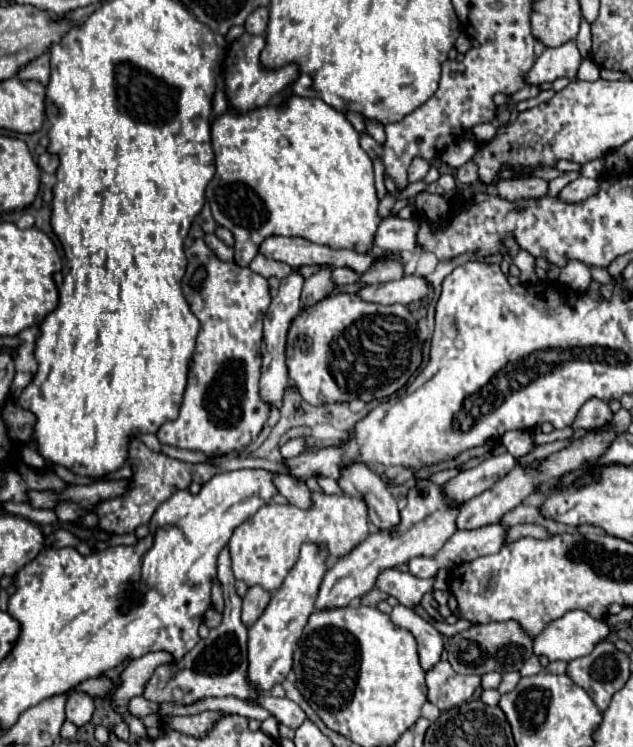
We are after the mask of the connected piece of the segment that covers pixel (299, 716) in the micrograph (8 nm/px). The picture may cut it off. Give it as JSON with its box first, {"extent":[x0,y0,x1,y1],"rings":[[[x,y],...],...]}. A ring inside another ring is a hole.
{"extent":[258,694,306,730],"rings":[[[266,694],[266,696],[258,698],[258,704],[264,706],[280,724],[286,724],[286,726],[290,726],[294,730],[300,728],[302,722],[306,720],[304,710],[298,704],[294,704],[292,700],[288,700],[288,698],[274,698],[274,696]]]}

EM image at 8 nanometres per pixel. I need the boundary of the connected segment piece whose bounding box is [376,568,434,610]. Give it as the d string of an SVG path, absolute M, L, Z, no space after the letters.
M390 568L390 570L384 570L378 576L376 586L382 592L386 592L388 596L394 596L400 604L414 610L416 606L420 606L422 596L432 590L432 582L434 582L434 578L422 580L422 578L416 578L416 576L408 574L408 572L402 574L396 568Z

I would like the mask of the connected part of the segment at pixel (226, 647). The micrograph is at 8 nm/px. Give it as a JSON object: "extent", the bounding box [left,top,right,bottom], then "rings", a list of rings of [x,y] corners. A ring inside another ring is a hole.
{"extent":[144,546,262,704],"rings":[[[228,546],[222,548],[218,556],[218,578],[224,590],[224,620],[218,628],[210,630],[206,640],[200,640],[180,662],[174,662],[174,666],[158,666],[156,672],[152,674],[150,682],[146,684],[144,698],[150,702],[174,702],[172,692],[180,690],[182,692],[182,704],[192,704],[200,698],[208,696],[234,696],[240,700],[256,700],[262,692],[252,686],[248,680],[248,630],[240,620],[240,608],[242,608],[242,598],[234,590],[234,574],[232,574],[232,560]]]}

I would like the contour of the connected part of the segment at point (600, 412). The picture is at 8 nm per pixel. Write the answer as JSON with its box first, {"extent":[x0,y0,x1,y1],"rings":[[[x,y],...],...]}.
{"extent":[572,398,614,430],"rings":[[[592,398],[580,408],[572,428],[584,428],[584,430],[600,428],[600,426],[606,426],[612,420],[612,416],[614,416],[614,412],[610,410],[608,402]]]}

